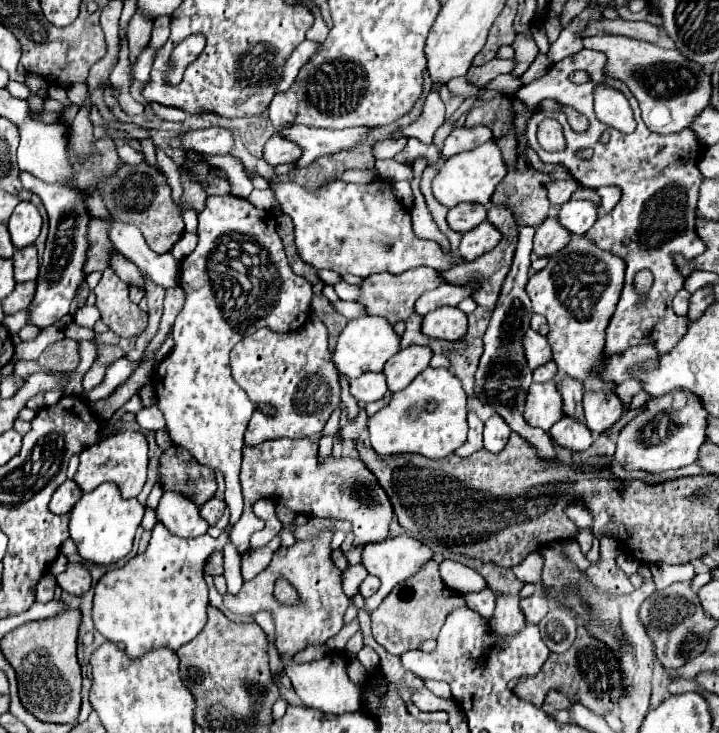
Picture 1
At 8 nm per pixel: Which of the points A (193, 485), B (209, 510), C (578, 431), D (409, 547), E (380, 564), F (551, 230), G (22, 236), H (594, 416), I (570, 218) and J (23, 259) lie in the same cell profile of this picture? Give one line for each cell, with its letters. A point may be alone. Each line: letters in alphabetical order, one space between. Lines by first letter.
A
B
C
D E
F
G
H
I
J

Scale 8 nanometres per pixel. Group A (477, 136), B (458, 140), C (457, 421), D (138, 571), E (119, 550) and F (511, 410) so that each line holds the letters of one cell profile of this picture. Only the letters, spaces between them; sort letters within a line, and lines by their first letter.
A B
C
D
E
F

